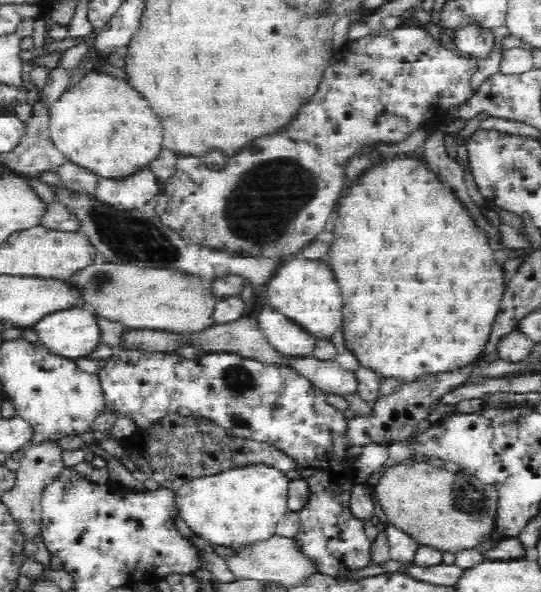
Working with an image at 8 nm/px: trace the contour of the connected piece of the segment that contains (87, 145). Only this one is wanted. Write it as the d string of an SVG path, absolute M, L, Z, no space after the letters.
M91 68L48 109L50 137L70 162L103 178L118 179L147 167L162 150L162 126L148 102L123 78Z

